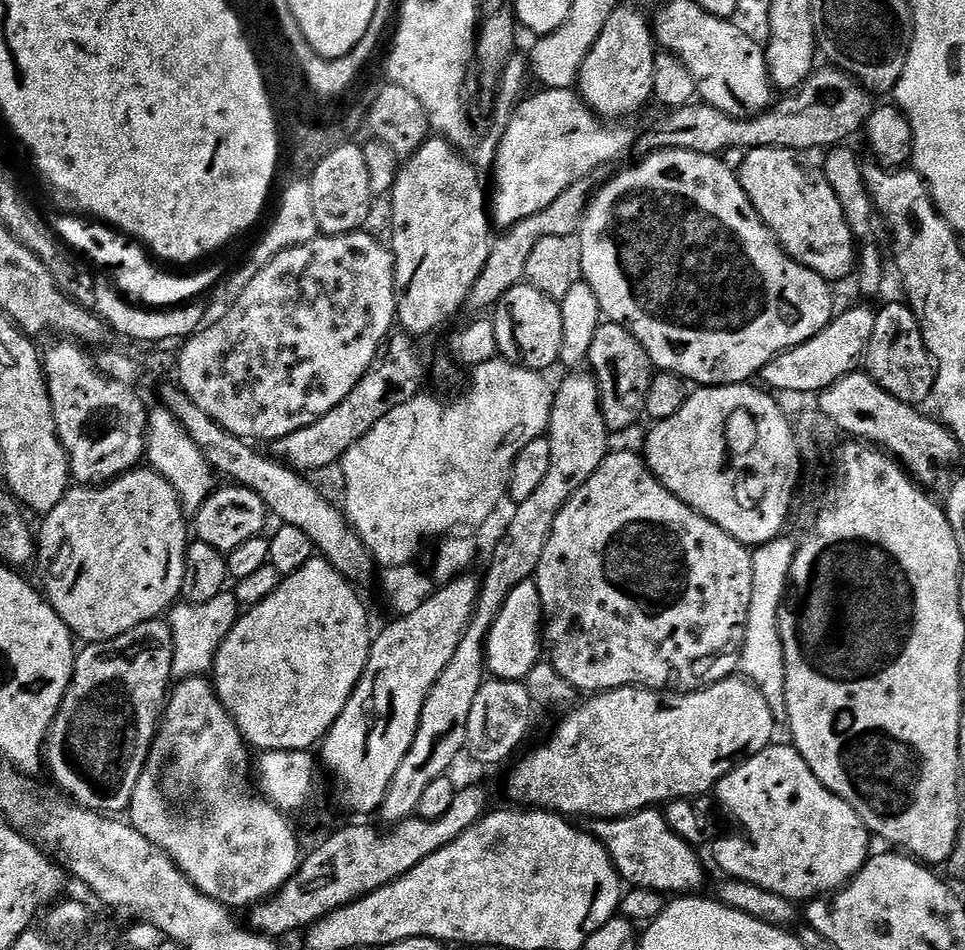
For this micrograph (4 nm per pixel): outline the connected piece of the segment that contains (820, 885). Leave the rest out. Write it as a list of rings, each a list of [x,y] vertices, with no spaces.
[[[778,744],[764,748],[737,764],[730,774],[716,783],[714,796],[734,815],[740,816],[748,831],[748,840],[720,840],[716,845],[713,843],[712,856],[717,866],[725,872],[725,877],[762,886],[762,890],[782,894],[782,898],[793,902],[807,902],[840,891],[861,872],[864,863],[870,859],[870,833],[849,804],[842,802],[842,798],[826,790],[826,786],[814,778],[810,766],[806,766],[795,746]]]

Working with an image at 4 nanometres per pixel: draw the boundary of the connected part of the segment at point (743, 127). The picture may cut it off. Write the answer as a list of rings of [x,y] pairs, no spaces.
[[[831,66],[817,67],[794,94],[783,98],[781,104],[780,101],[773,103],[767,112],[757,116],[731,116],[703,102],[665,111],[664,117],[645,136],[643,133],[639,137],[639,151],[651,154],[665,148],[687,148],[689,152],[716,156],[731,148],[785,148],[801,154],[811,153],[811,148],[831,150],[843,145],[847,136],[855,132],[857,135],[874,107],[873,93],[850,74]]]

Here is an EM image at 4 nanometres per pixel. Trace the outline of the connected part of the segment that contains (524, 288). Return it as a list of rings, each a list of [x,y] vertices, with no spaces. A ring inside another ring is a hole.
[[[526,282],[516,284],[494,305],[494,330],[498,334],[498,353],[503,359],[533,372],[543,373],[559,361],[562,350],[560,305]]]

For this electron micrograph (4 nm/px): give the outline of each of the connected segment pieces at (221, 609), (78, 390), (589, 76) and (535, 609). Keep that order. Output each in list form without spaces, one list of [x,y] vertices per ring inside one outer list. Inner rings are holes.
[[[232,590],[218,594],[218,598],[210,598],[210,602],[177,603],[167,617],[174,638],[173,677],[177,681],[182,681],[187,680],[189,676],[204,676],[211,673],[217,650],[222,646],[222,642],[228,637],[241,615],[242,606],[236,601],[235,591]]]
[[[68,338],[61,339],[48,353],[43,353],[42,367],[54,410],[56,433],[68,455],[71,479],[80,486],[99,486],[123,476],[125,472],[131,472],[145,459],[148,412],[129,385],[114,382],[103,372],[97,372],[93,367],[93,357],[88,357],[83,350],[79,343]]]
[[[618,6],[610,14],[598,42],[586,54],[578,81],[578,95],[597,116],[620,122],[632,118],[647,100],[653,99],[654,58],[658,45],[653,25],[636,8]]]
[[[535,579],[522,582],[510,590],[498,618],[484,645],[484,663],[497,680],[524,682],[537,663],[542,660],[542,609]]]

